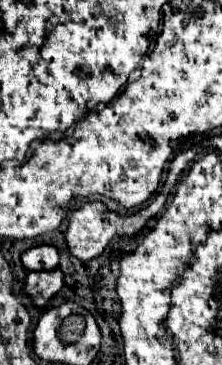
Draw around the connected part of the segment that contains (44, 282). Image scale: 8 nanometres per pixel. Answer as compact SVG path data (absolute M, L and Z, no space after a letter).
M60 268L56 270L42 270L42 272L28 272L26 276L26 292L34 298L34 304L44 308L48 298L60 292L64 286L64 274Z

